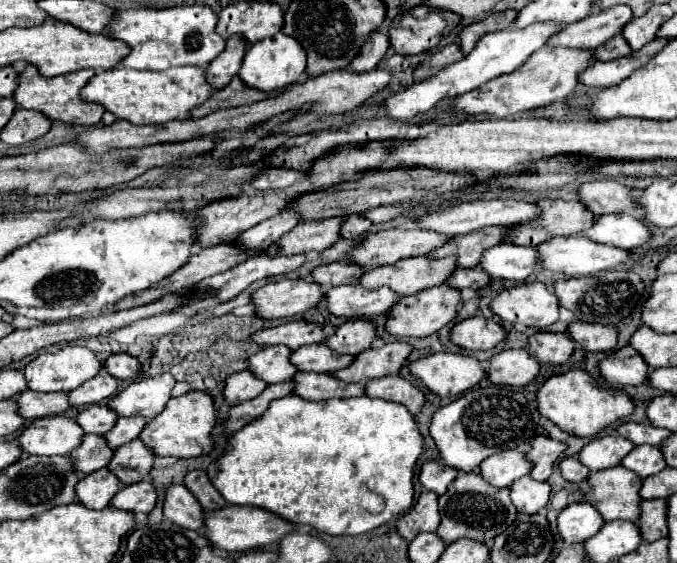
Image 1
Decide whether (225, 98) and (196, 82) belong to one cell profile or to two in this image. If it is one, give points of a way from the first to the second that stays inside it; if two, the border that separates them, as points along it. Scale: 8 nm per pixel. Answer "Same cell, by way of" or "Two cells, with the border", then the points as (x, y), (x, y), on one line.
Two cells, with the border (191, 118), (192, 111), (207, 102), (216, 91)

